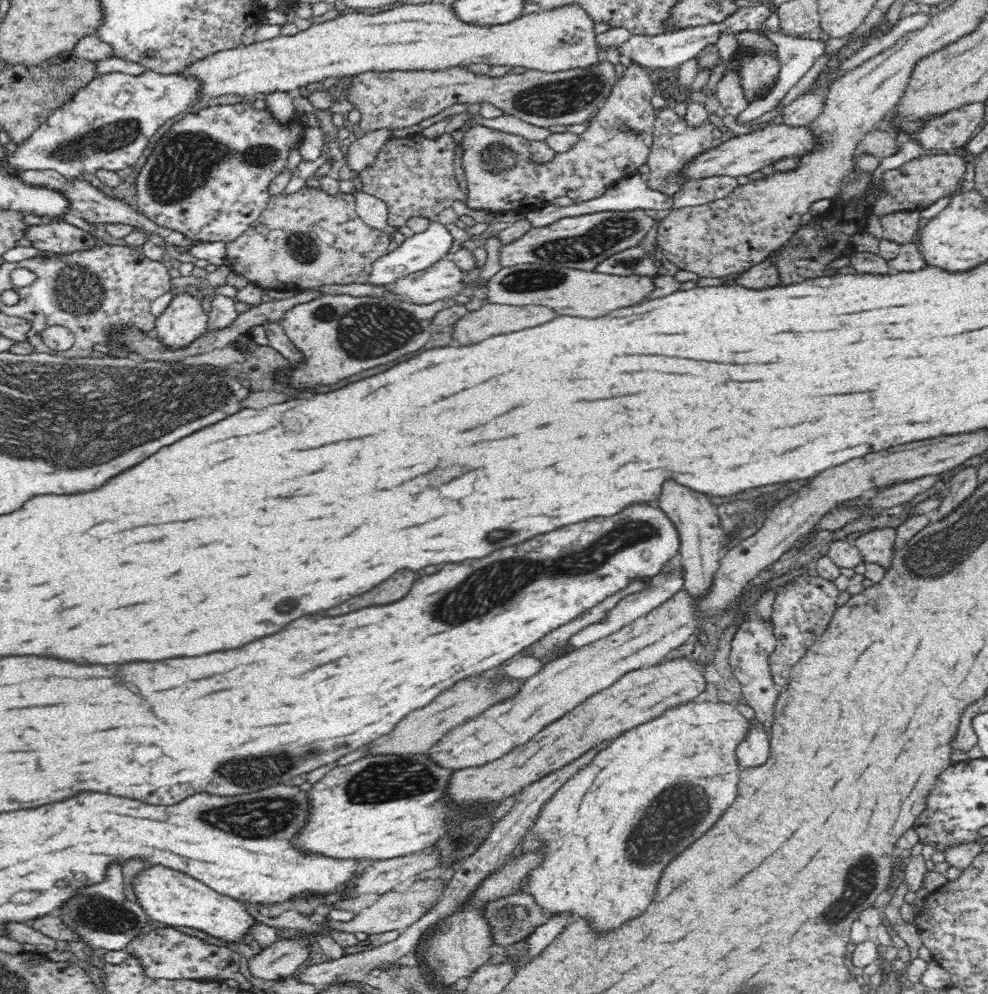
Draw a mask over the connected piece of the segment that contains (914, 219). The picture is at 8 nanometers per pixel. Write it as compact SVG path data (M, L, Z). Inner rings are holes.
M920 210L891 212L881 216L879 220L881 221L881 226L883 228L883 238L900 244L911 243L912 238L918 234L918 228L922 227L922 225L918 223L920 220Z

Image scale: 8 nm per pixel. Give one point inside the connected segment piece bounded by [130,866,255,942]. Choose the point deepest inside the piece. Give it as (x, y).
(174, 898)

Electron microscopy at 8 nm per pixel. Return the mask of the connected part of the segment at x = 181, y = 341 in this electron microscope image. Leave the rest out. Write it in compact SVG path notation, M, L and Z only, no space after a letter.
M183 293L174 296L168 308L155 317L153 336L167 350L186 348L206 333L207 320L200 296Z

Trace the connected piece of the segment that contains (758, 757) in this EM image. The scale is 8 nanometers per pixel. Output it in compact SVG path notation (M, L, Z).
M750 721L748 738L738 746L738 766L742 768L758 768L768 760L768 736L764 734L763 725L758 721Z

